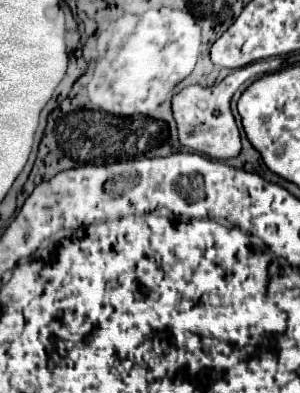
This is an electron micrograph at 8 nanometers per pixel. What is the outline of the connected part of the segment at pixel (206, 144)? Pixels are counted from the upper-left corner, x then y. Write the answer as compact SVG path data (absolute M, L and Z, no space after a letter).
M270 59L252 63L252 65L242 67L242 69L236 69L220 85L212 85L212 87L190 85L190 87L184 87L180 93L176 93L174 99L172 99L172 113L174 113L174 119L176 119L180 143L184 147L196 151L196 153L202 153L202 155L206 153L212 159L222 161L222 159L236 157L241 151L242 143L239 128L236 127L234 115L230 111L230 99L232 99L234 91L246 79L258 75L260 71L270 71Z

